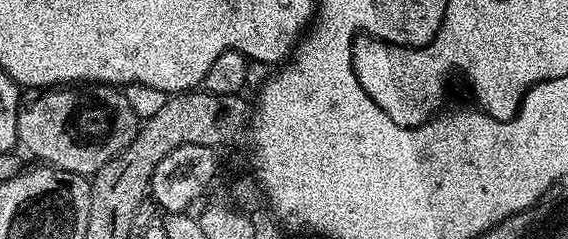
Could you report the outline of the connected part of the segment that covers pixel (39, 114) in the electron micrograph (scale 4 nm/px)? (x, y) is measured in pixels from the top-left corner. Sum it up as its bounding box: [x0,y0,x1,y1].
[16,83,142,175]

